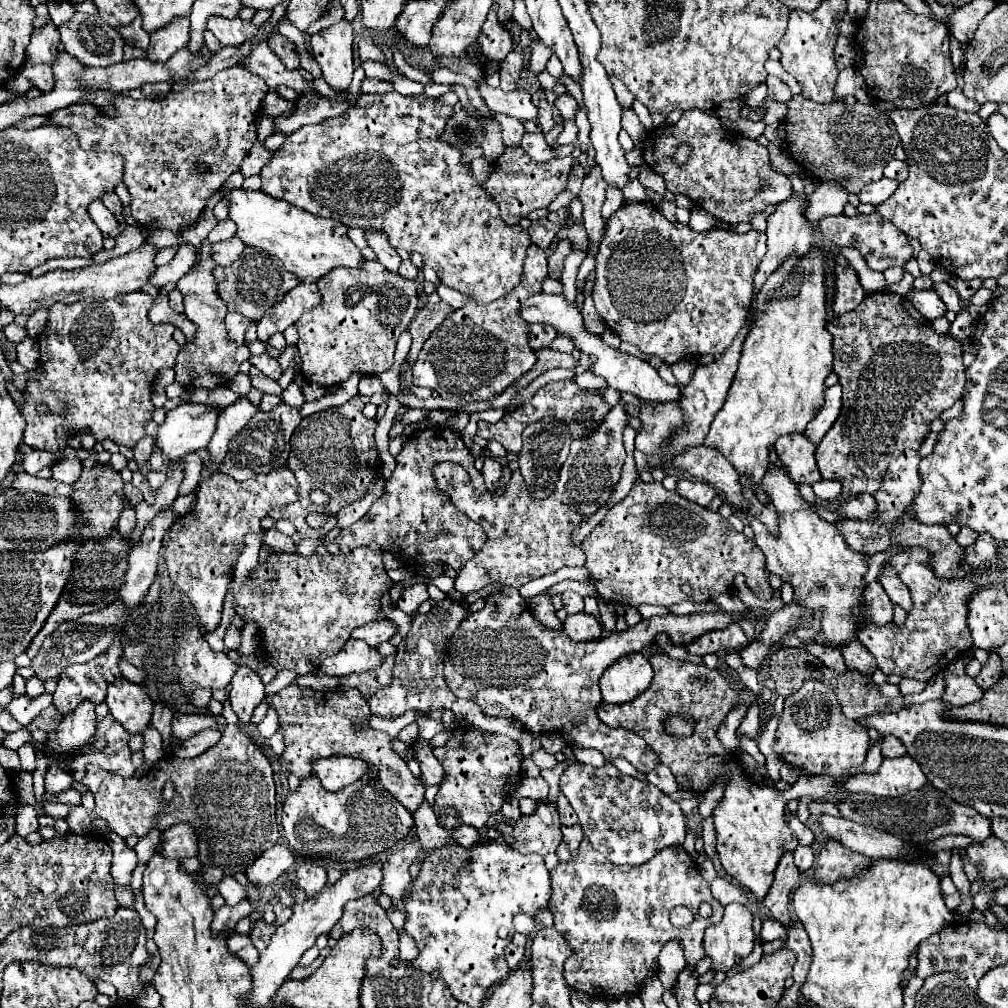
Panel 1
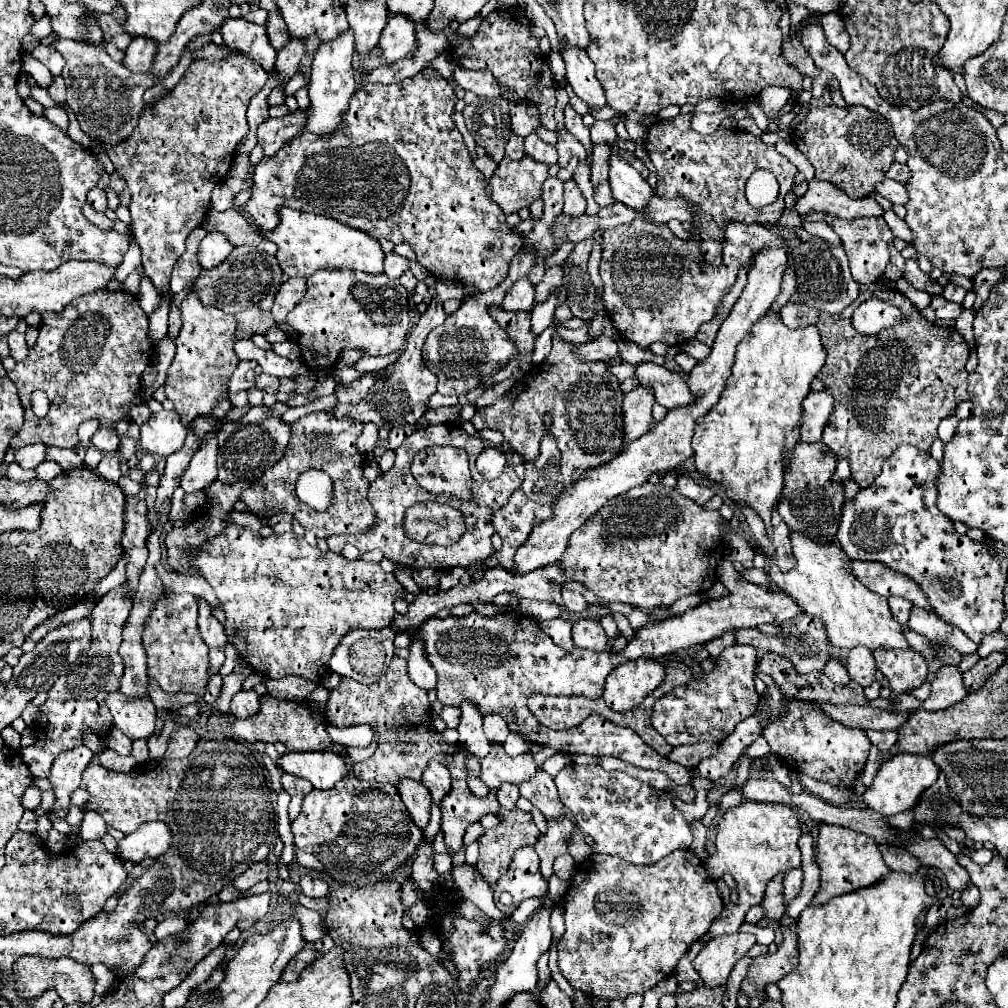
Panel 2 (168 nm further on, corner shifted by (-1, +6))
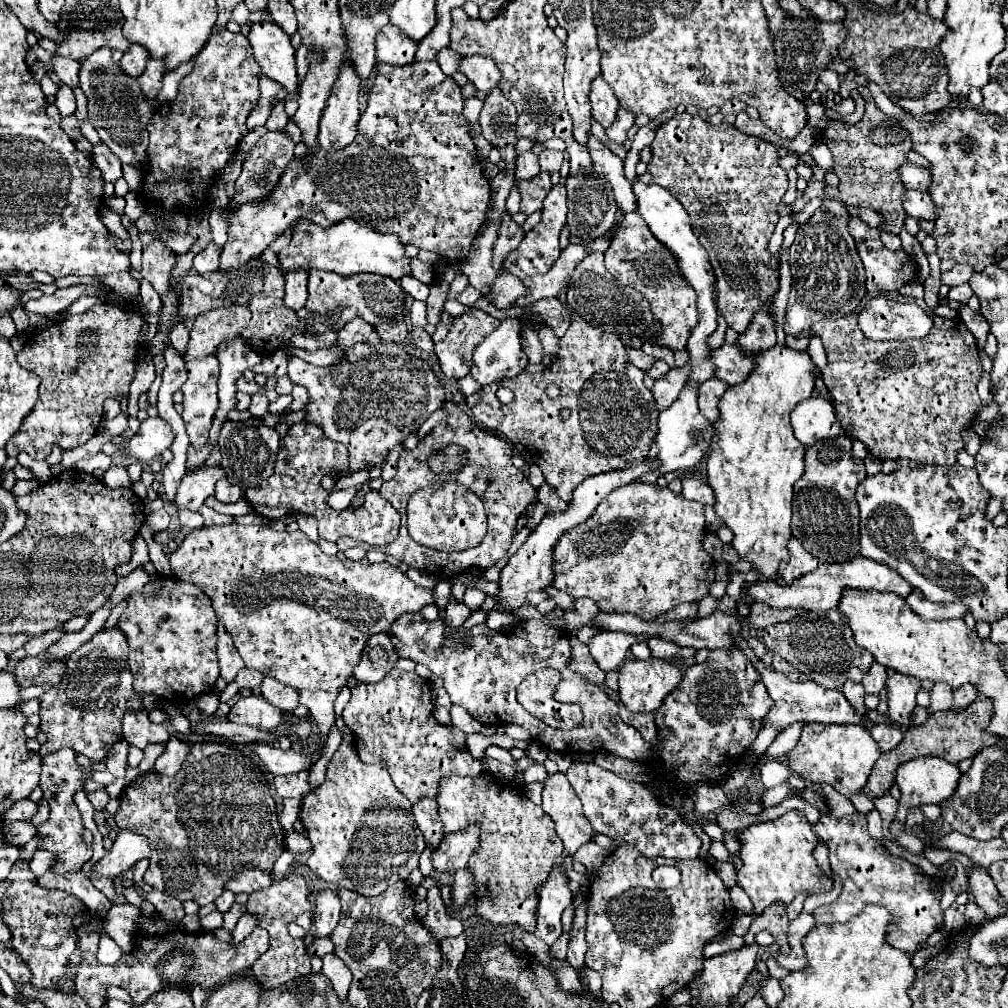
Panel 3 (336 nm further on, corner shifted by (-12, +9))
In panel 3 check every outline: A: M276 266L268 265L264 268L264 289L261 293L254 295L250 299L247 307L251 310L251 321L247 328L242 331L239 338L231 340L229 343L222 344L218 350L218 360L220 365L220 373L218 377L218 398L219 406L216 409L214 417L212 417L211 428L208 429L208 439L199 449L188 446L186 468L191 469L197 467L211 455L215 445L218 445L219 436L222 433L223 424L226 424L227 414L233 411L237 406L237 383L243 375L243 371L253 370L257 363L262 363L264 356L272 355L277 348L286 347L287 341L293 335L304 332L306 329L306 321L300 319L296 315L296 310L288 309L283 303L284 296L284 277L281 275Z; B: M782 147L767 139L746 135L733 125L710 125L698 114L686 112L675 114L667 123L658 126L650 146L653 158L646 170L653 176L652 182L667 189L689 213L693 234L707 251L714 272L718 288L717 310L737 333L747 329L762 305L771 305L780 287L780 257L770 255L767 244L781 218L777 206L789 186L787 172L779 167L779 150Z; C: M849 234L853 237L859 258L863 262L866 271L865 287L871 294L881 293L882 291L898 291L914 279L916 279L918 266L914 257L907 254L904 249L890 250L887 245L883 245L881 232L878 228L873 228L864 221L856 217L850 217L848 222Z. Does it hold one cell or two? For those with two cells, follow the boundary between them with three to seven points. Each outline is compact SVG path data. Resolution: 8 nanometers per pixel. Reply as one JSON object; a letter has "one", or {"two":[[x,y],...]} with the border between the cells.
{"A":{"two":[[241,338],[252,346],[263,356]]},"B":"one","C":"one"}

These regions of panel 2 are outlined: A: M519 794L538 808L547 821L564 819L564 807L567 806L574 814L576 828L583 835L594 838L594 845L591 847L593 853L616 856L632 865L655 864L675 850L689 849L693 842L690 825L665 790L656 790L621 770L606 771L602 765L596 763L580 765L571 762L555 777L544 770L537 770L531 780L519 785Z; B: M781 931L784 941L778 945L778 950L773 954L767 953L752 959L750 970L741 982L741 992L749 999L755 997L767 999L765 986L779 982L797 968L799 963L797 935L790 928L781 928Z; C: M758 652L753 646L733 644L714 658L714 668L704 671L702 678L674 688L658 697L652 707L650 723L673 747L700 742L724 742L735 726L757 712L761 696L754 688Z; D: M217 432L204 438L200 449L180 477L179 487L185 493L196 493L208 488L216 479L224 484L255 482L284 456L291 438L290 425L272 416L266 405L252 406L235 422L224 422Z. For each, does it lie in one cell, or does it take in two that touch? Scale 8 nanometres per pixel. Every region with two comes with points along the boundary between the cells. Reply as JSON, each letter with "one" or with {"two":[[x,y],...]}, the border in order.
{"A":{"two":[[554,777],[553,781],[557,794],[565,805]]},"B":"one","C":"one","D":{"two":[[216,432],[216,455],[217,478]]}}

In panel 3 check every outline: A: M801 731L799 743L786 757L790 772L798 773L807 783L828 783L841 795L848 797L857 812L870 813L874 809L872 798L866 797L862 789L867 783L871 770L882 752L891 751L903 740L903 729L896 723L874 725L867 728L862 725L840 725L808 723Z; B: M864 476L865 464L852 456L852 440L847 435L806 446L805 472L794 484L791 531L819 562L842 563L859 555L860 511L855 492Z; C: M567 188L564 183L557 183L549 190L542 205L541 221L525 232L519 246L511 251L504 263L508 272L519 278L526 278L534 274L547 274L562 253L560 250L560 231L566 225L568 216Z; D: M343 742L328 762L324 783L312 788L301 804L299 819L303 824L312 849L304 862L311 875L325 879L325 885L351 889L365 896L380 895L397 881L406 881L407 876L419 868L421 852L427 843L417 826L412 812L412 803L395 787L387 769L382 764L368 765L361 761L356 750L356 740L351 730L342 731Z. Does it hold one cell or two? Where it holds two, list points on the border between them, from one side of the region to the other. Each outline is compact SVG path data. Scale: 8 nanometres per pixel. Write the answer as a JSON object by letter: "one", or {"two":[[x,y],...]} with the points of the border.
{"A":{"two":[[870,728],[870,736],[881,752]]},"B":"one","C":"one","D":"one"}

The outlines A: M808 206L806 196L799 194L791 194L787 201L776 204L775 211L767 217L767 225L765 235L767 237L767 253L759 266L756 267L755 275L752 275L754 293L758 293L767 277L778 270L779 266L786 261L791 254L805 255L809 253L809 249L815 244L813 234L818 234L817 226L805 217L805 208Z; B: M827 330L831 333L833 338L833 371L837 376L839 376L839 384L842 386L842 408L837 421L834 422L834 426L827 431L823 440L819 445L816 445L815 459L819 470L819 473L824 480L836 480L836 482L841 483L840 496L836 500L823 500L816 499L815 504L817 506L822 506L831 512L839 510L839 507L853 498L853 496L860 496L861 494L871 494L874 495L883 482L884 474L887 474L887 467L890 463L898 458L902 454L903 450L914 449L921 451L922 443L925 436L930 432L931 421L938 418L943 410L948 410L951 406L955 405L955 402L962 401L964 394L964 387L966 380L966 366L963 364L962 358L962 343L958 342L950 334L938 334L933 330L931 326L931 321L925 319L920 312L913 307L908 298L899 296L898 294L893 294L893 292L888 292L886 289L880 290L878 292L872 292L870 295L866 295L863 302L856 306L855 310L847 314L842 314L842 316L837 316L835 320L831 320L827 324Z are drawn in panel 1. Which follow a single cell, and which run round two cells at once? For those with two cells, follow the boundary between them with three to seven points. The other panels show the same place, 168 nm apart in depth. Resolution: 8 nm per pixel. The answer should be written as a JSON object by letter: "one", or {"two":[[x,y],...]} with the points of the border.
{"A":"one","B":"one"}

